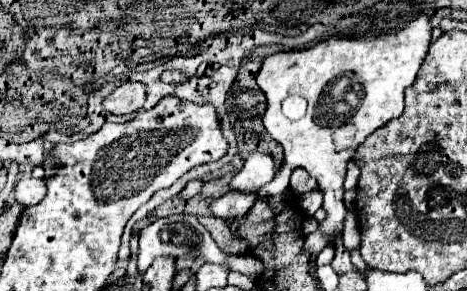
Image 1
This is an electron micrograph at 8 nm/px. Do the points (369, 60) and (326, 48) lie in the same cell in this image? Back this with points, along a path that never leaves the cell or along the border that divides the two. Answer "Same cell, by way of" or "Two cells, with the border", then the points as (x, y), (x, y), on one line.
Same cell, by way of (345, 63)

